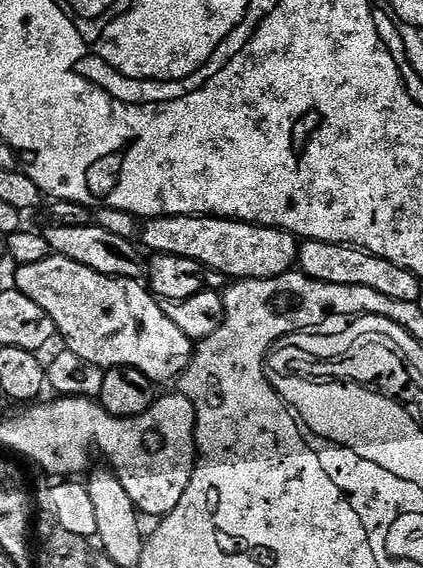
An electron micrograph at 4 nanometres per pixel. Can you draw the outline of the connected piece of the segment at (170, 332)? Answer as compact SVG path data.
M50 253L43 261L35 261L35 265L17 267L16 290L23 292L39 309L51 317L57 326L57 335L65 338L64 346L75 357L83 357L83 361L91 361L91 365L108 369L110 367L130 367L139 369L154 385L180 380L183 372L189 367L195 350L194 340L182 333L171 317L163 313L156 295L144 282L136 279L119 279L111 275L100 275L95 269L87 269L87 265L79 265L62 255Z

